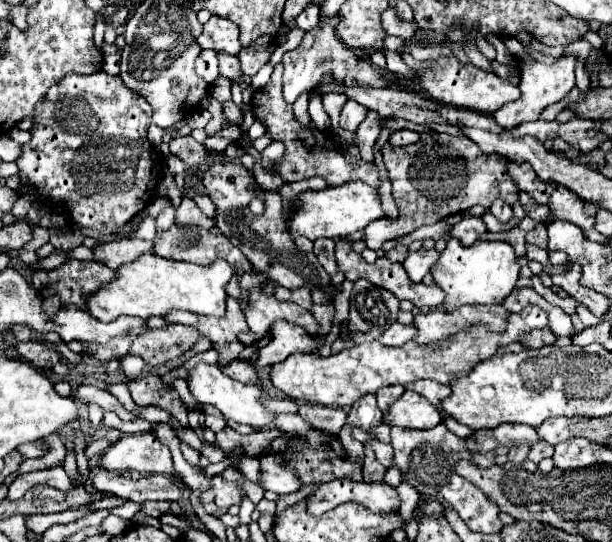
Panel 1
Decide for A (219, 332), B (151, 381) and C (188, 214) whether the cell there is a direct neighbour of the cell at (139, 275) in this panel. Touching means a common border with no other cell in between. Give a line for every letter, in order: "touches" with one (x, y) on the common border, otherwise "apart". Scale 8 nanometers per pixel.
A: touches (198, 313)
B: apart
C: apart

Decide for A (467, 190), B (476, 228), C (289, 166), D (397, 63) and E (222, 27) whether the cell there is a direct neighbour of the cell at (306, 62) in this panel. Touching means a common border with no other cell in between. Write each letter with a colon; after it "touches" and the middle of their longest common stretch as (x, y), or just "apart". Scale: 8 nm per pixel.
A: apart
B: apart
C: touches (282, 85)
D: apart
E: apart

